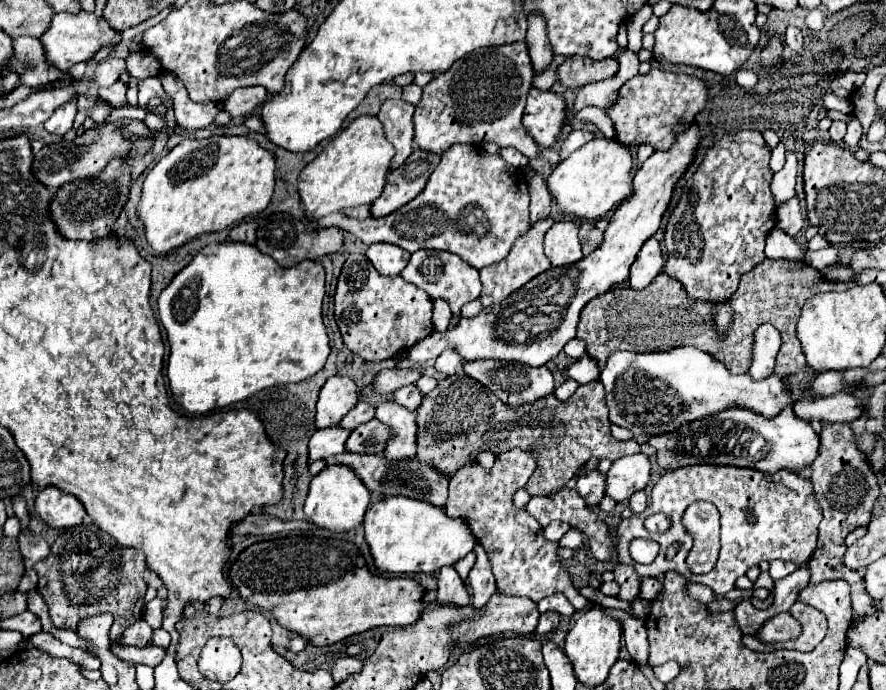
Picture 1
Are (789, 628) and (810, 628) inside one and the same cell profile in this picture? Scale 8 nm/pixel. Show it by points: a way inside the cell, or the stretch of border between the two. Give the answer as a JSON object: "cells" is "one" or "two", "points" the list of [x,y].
{"cells":"two","points":[[778,645],[786,643],[790,639],[795,639],[800,634],[799,622],[788,612]]}

